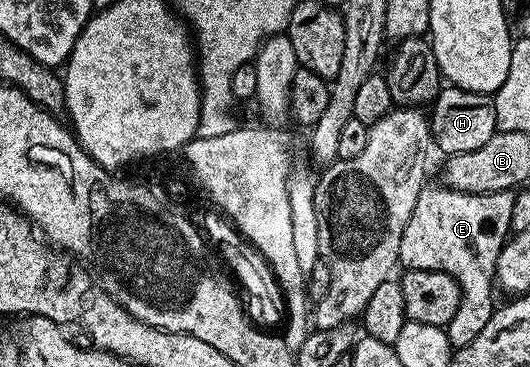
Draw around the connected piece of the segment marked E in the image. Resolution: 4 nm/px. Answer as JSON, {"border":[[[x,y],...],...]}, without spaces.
{"border":[[[430,184],[422,188],[419,199],[415,203],[415,211],[411,211],[411,219],[407,219],[407,227],[403,231],[403,243],[399,243],[399,261],[405,269],[426,269],[427,271],[443,271],[454,277],[461,288],[459,311],[455,311],[455,319],[447,326],[449,344],[460,347],[471,343],[483,327],[491,319],[495,302],[495,274],[499,251],[505,246],[511,230],[511,211],[513,210],[514,194],[504,189],[498,193],[460,193],[444,184]]]}

